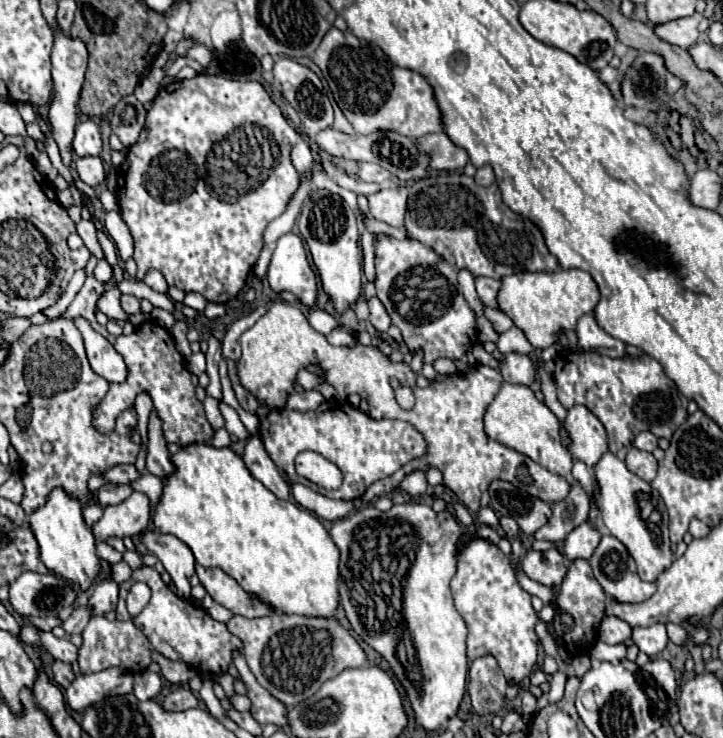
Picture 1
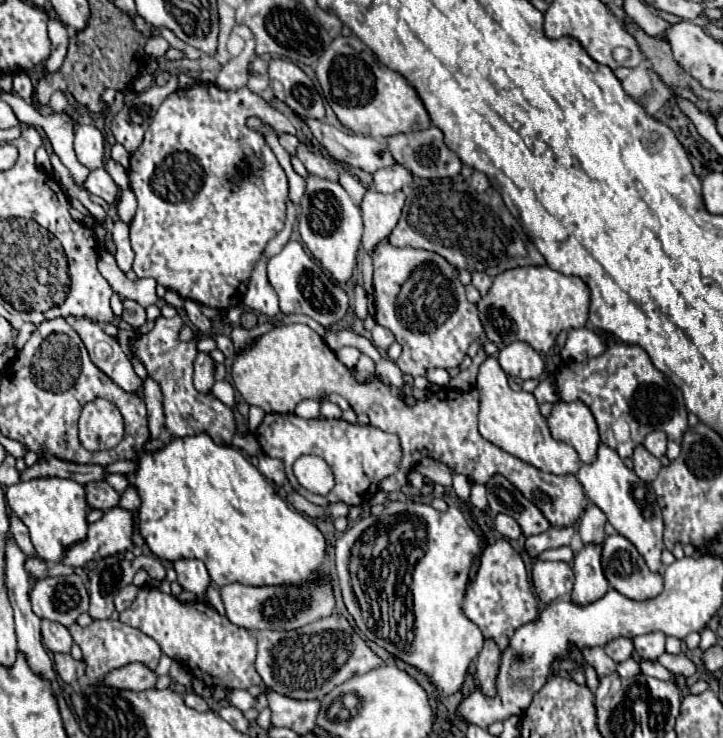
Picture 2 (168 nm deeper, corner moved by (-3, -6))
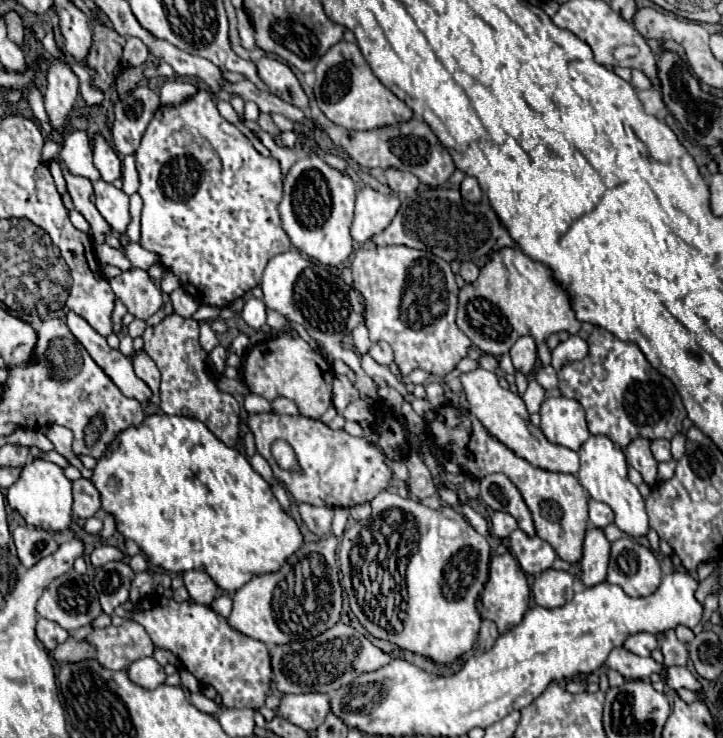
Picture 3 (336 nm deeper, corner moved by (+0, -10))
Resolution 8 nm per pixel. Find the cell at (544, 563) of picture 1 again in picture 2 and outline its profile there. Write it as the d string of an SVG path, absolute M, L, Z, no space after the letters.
M536 560L532 568L532 582L538 598L546 604L562 596L570 596L574 586L574 572L566 562Z

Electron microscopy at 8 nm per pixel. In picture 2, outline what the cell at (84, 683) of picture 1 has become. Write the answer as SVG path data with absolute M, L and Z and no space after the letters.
M128 664L124 668L112 670L108 676L104 676L104 684L112 688L122 688L122 690L148 690L154 688L156 684L156 672L150 670L146 664Z

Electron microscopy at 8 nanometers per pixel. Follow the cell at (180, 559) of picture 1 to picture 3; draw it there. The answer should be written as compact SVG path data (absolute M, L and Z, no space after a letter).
M189 570L183 574L185 588L189 590L191 600L197 604L211 604L213 596L217 592L217 584L211 580L211 576L203 570Z

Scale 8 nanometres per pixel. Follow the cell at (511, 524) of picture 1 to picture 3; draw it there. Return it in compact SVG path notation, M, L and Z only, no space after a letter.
M493 512L491 516L491 532L497 538L507 538L511 532L517 530L517 522L507 512Z

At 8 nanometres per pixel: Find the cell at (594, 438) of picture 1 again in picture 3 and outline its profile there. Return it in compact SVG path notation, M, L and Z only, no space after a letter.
M549 396L541 404L543 434L549 442L565 446L569 450L579 450L589 438L583 406L577 400L563 396Z

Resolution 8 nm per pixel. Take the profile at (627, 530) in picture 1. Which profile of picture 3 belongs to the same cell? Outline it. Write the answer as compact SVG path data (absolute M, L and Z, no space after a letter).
M589 436L589 440L581 446L579 450L579 484L589 492L593 500L605 502L613 512L615 512L615 526L633 536L633 538L643 538L649 532L649 520L645 512L645 500L635 484L629 482L627 478L627 462L625 454L613 446L613 442L605 436Z

